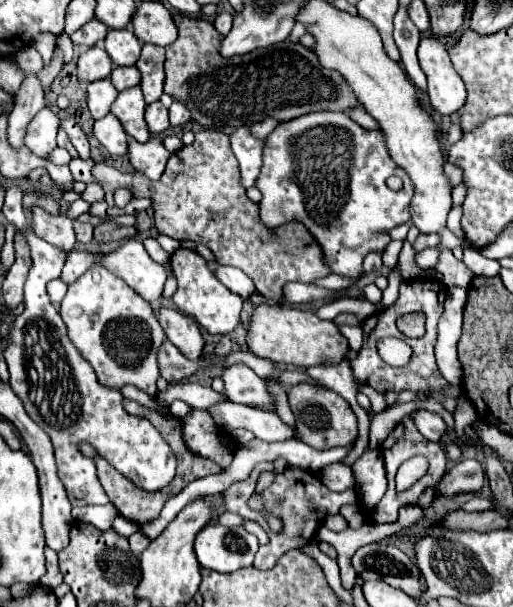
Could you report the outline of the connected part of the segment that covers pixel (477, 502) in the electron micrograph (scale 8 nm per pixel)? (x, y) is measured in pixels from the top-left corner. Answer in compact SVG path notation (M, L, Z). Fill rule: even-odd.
M473 497L469 503L465 503L461 507L463 511L485 511L491 509L491 499L483 499L483 497Z

